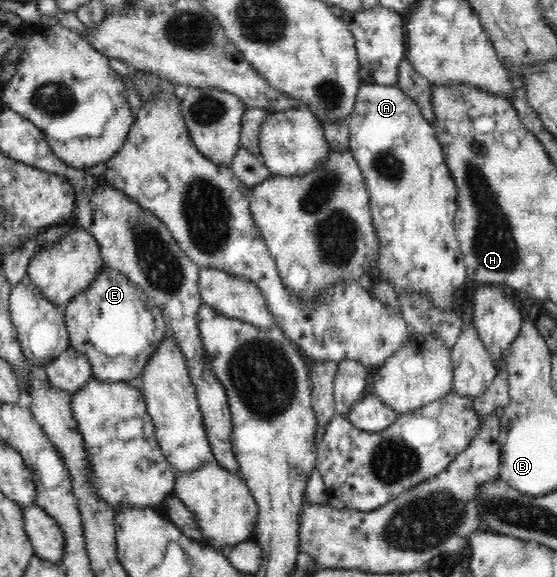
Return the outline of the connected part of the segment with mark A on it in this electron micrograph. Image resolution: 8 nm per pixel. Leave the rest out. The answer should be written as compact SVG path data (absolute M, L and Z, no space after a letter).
M362 83L349 119L350 151L357 160L370 195L375 236L379 242L379 277L375 281L391 282L397 295L415 292L429 296L434 307L453 311L455 293L468 277L455 230L458 210L457 186L450 174L440 141L435 137L419 106L396 85Z

